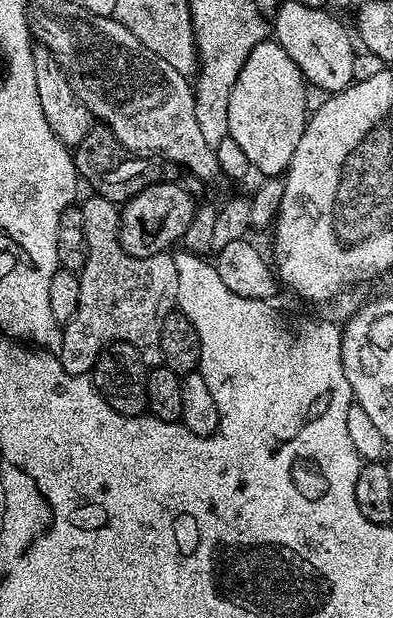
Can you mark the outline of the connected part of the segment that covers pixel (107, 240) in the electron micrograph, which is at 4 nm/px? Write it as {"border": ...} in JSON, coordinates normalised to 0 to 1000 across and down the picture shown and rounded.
{"border":[[[249,317],[206,327],[216,356],[216,427],[198,439],[206,485],[186,518],[160,528],[150,587],[178,605],[229,607],[252,571],[285,553],[326,553],[349,563],[377,595],[415,591],[410,531],[450,495],[445,417],[417,408],[389,414],[328,414],[303,393],[305,335]]]}

